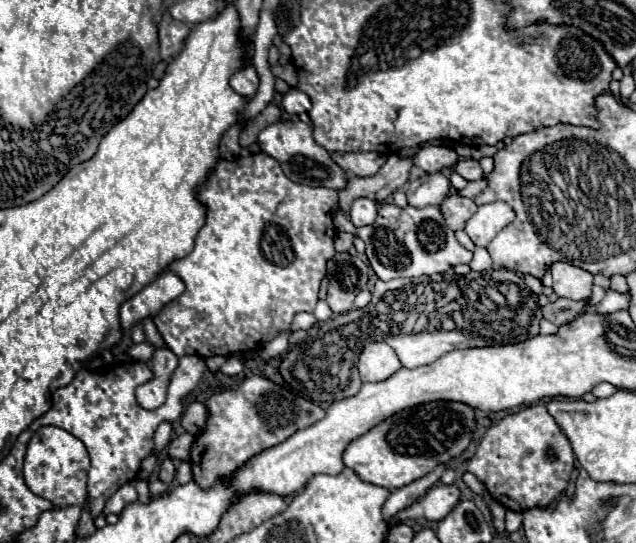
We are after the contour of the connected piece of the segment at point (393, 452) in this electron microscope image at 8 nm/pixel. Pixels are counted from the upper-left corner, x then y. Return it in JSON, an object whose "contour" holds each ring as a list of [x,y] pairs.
{"contour":[[[427,402],[401,410],[379,422],[367,434],[349,442],[343,464],[361,480],[395,490],[429,474],[435,466],[459,456],[471,442],[475,428],[473,408],[461,402]]]}

